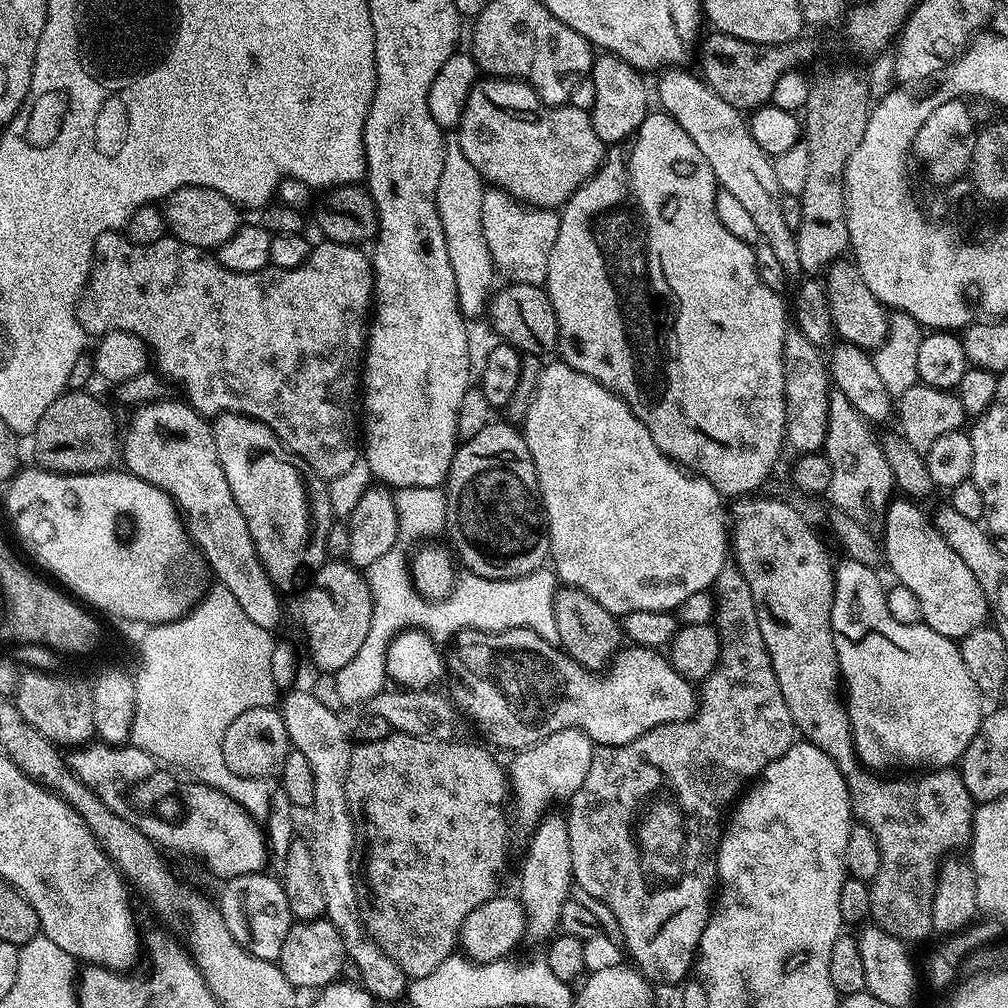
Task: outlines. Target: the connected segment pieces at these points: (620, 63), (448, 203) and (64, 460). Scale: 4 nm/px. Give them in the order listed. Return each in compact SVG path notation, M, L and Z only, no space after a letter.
M600 54L592 61L590 85L592 84L592 108L590 115L594 134L602 138L605 145L619 144L621 140L632 137L648 117L650 105L650 88L644 85L641 69L626 63L620 56Z
M458 146L453 147L450 152L450 167L446 172L446 182L438 186L436 201L450 254L450 266L454 270L458 306L460 313L466 318L485 315L486 307L494 292L492 279L497 279L498 276L496 266L490 258L490 250L486 246L486 238L482 234L482 198L485 191L486 182L478 174L478 170L470 166L466 154L462 154Z
M88 390L65 391L42 414L38 422L36 439L36 460L39 467L49 472L84 476L87 472L102 472L118 456L118 432L112 412Z

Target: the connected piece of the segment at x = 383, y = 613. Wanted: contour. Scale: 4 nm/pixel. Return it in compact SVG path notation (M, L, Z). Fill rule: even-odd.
M400 550L382 554L378 562L367 568L366 575L374 602L370 634L366 634L366 642L362 642L358 654L334 674L336 696L348 708L355 704L367 705L378 693L385 691L387 650L404 629L421 629L432 640L443 642L451 641L465 630L505 632L508 628L529 628L546 638L546 642L556 644L558 641L558 622L554 620L558 577L551 567L541 566L535 572L513 580L491 580L464 574L444 599L433 601L424 599L412 587L410 560Z

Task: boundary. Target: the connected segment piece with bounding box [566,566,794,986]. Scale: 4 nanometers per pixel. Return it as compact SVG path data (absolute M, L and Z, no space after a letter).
M725 566L718 574L714 585L714 599L717 606L714 627L720 634L720 663L699 685L698 711L695 717L690 720L679 720L676 724L659 724L654 730L642 734L629 744L613 748L601 747L592 757L590 770L586 770L586 782L582 782L578 791L572 793L570 803L567 805L569 808L566 809L568 829L570 830L572 878L575 887L579 891L581 888L586 895L601 900L609 908L607 911L616 920L622 943L624 942L629 954L632 955L631 963L648 980L657 985L659 983L672 984L671 986L679 985L684 977L692 971L692 965L698 955L702 930L708 924L710 901L714 896L714 881L717 879L716 849L720 843L722 821L725 819L726 809L741 795L745 785L755 781L756 777L760 775L760 771L770 762L774 762L782 754L786 754L786 750L794 742L794 725L790 718L790 710L786 706L786 698L782 698L782 690L778 686L778 678L774 674L774 666L770 662L766 642L762 642L762 630L758 630L758 618L754 598L750 594L750 586L746 586L742 574L735 566Z

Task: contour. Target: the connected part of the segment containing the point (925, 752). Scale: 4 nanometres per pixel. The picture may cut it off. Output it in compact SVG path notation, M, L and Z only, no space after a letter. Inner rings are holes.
M847 558L841 559L835 565L834 575L836 578L836 589L832 592L832 637L836 647L836 657L840 663L840 674L842 677L842 688L846 693L846 707L848 709L848 720L852 724L852 742L856 746L856 755L859 756L861 765L869 770L880 770L883 764L896 764L899 760L909 760L912 764L921 764L924 770L935 770L955 765L960 757L970 746L974 734L980 729L982 711L980 703L982 697L980 691L974 686L974 678L970 678L970 670L966 670L966 662L962 662L959 643L951 640L949 636L938 634L929 628L927 624L903 624L894 622L890 610L886 610L886 598L883 594L872 596L872 592L879 593L880 580L877 569L862 566L862 562L854 562Z

